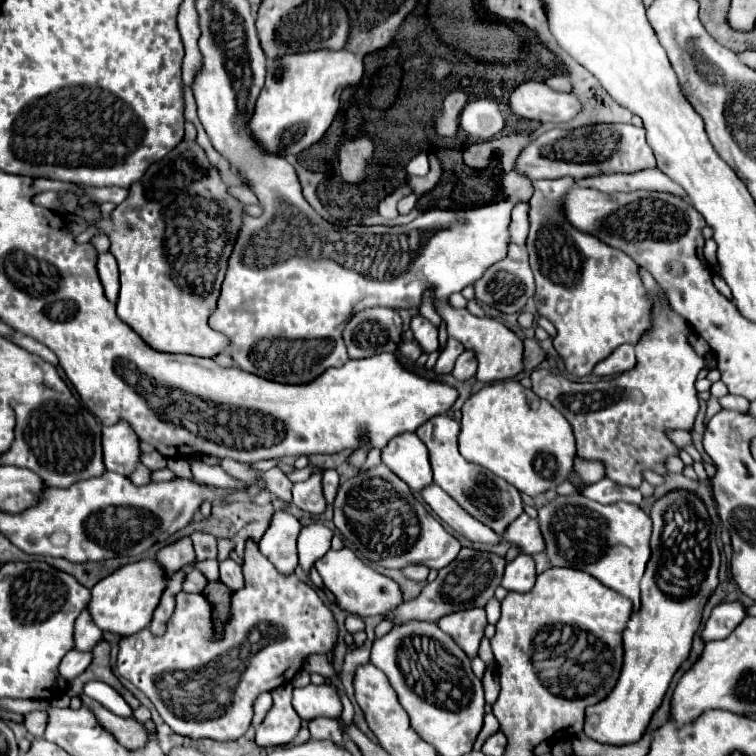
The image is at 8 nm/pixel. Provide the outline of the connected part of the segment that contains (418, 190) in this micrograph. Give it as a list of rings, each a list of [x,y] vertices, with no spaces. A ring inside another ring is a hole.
[[[430,154],[430,172],[426,176],[410,176],[408,178],[408,186],[412,188],[414,194],[424,194],[428,190],[432,190],[438,182],[438,158],[434,154]]]

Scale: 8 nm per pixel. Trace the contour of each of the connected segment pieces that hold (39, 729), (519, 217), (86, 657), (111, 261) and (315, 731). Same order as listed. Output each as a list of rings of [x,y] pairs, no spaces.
[[[28,712],[24,714],[24,726],[30,734],[34,734],[36,738],[44,736],[44,728],[46,728],[46,716],[48,712]]]
[[[520,202],[512,210],[512,220],[510,220],[510,240],[514,244],[524,246],[528,236],[528,202]]]
[[[70,650],[70,652],[62,658],[62,662],[60,662],[60,670],[58,670],[60,678],[64,678],[66,682],[74,680],[78,674],[82,674],[82,672],[86,670],[86,666],[90,664],[90,660],[92,660],[92,654],[90,654],[90,652],[88,652],[88,654],[82,654],[82,652]]]
[[[110,252],[98,254],[98,260],[96,260],[96,270],[98,270],[100,282],[102,282],[102,286],[104,286],[106,298],[108,298],[110,302],[116,302],[116,298],[118,298],[118,290],[120,290],[120,284],[118,284],[118,264],[116,264],[116,258],[114,258]]]
[[[314,718],[308,728],[310,728],[310,736],[314,740],[330,740],[334,744],[344,746],[344,736],[342,736],[342,728],[340,728],[338,720]]]

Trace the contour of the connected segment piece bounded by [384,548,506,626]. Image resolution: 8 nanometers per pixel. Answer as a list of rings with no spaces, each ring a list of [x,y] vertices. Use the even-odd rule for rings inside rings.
[[[462,548],[458,558],[450,562],[450,566],[444,566],[438,570],[438,576],[434,582],[426,584],[418,598],[402,602],[394,610],[386,612],[384,618],[390,618],[394,626],[402,626],[402,622],[410,620],[422,620],[422,622],[438,622],[442,616],[464,610],[464,608],[484,608],[486,602],[494,596],[494,590],[498,588],[502,574],[504,574],[504,558],[490,554],[490,552],[478,552],[472,548]]]

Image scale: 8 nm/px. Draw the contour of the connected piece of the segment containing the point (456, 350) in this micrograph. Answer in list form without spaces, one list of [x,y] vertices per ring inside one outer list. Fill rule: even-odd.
[[[448,338],[448,346],[442,350],[442,354],[438,356],[436,360],[436,366],[434,366],[434,372],[436,374],[450,374],[452,368],[454,368],[454,362],[456,358],[464,352],[464,346],[458,344],[454,338]]]

